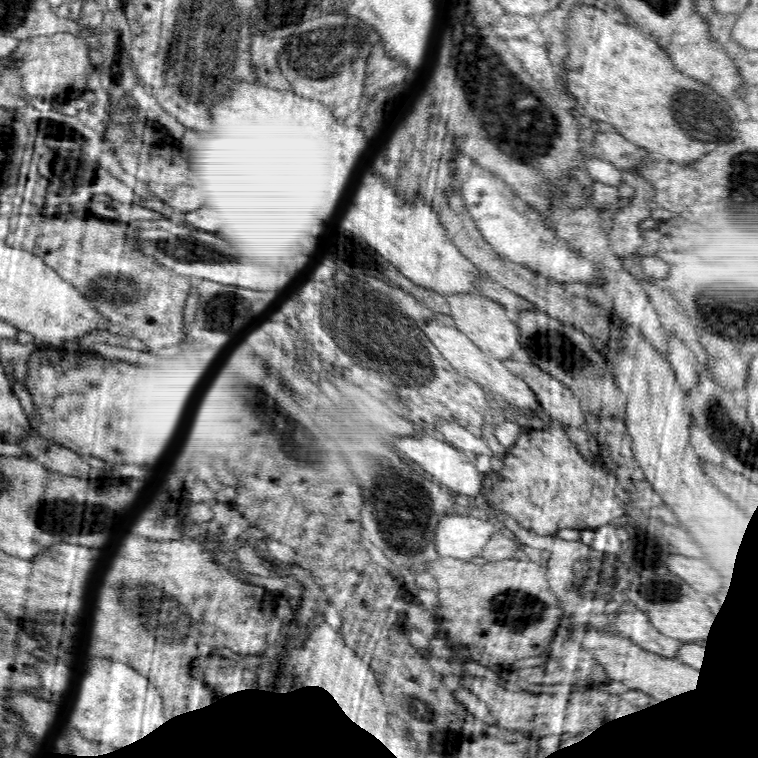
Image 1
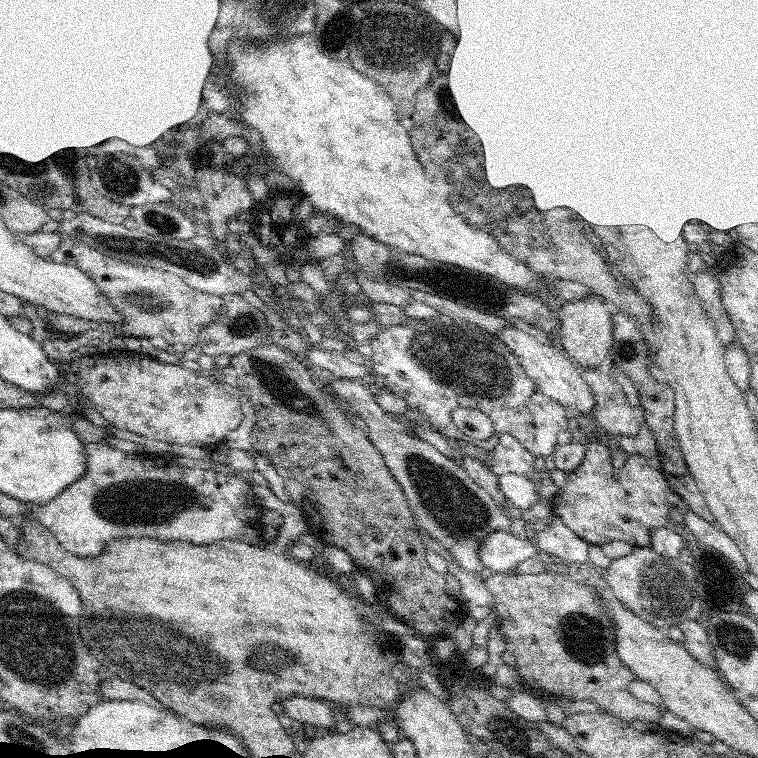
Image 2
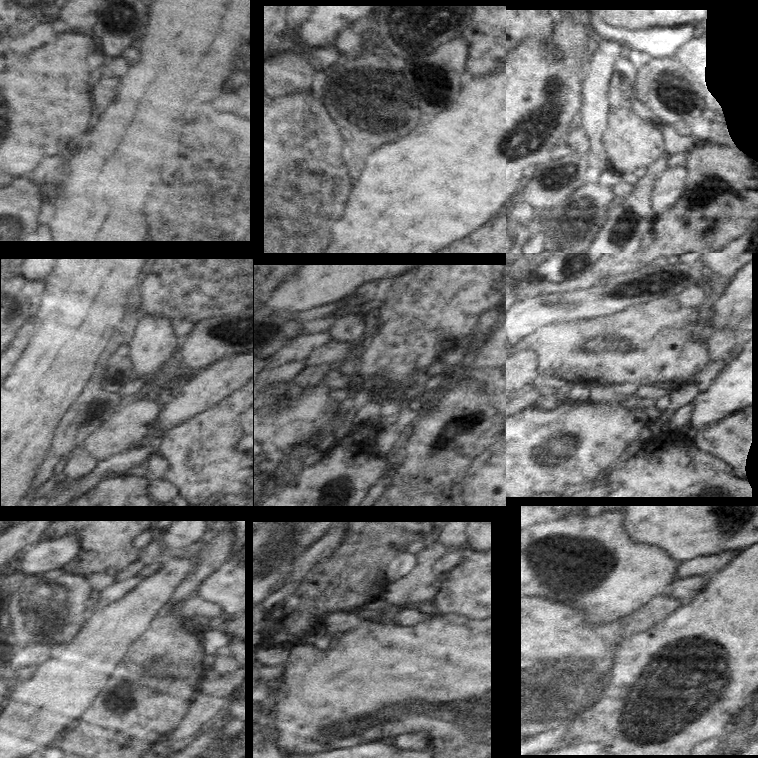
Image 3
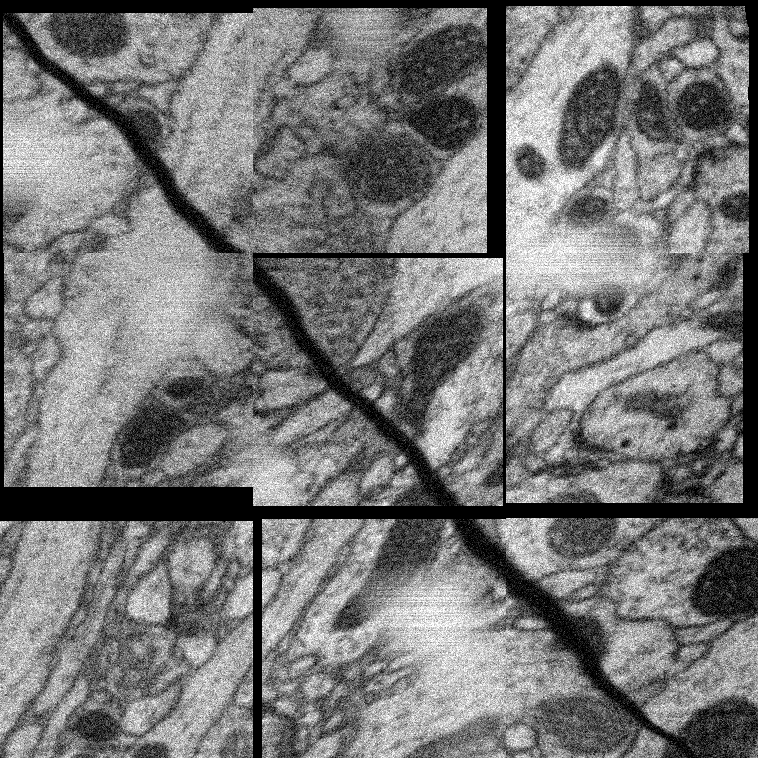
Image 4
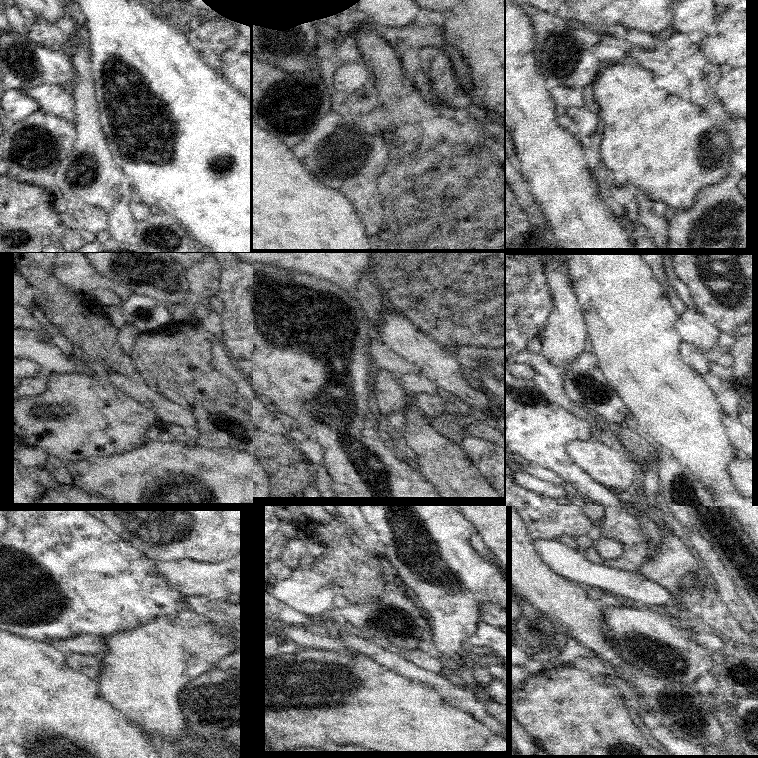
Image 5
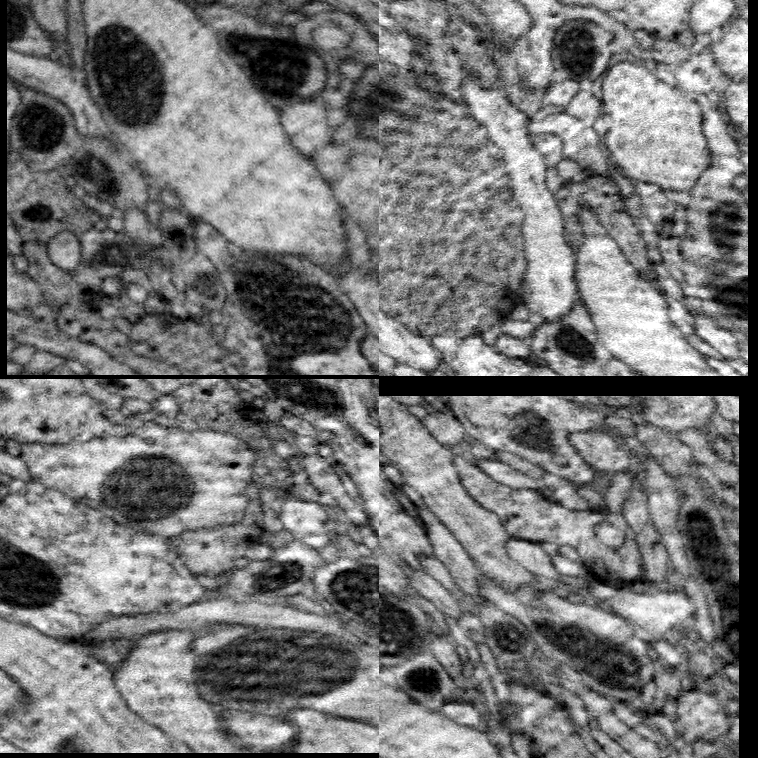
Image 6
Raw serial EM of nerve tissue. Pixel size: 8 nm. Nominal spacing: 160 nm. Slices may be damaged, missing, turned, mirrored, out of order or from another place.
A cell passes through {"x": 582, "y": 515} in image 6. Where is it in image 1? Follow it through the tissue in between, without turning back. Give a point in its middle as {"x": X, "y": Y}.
{"x": 371, "y": 341}

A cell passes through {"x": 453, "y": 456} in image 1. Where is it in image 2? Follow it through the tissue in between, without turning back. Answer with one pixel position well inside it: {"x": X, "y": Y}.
{"x": 522, "y": 490}

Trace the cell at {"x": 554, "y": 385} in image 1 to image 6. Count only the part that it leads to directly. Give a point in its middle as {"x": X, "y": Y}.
{"x": 601, "y": 450}

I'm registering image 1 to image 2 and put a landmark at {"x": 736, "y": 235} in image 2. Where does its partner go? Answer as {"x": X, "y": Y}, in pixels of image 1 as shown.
{"x": 671, "y": 213}

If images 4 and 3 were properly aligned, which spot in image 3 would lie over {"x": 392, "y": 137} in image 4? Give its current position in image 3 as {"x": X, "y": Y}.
{"x": 382, "y": 76}

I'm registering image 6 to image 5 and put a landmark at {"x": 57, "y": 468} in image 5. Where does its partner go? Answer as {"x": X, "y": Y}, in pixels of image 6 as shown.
{"x": 20, "y": 456}

